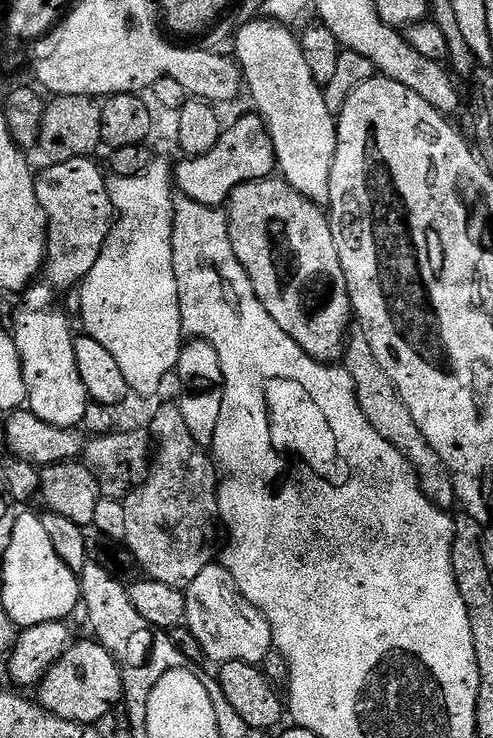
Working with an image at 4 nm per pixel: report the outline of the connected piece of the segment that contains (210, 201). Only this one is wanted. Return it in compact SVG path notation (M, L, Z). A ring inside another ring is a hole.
M251 114L252 116L240 116L236 121L233 122L232 125L225 127L223 131L220 133L220 137L218 138L218 146L214 146L214 150L210 150L206 154L202 154L201 156L189 156L187 158L181 159L181 164L178 163L174 168L174 184L178 189L180 196L185 196L186 198L190 198L196 202L202 202L204 206L210 206L211 208L220 208L221 206L227 205L228 196L237 188L238 186L242 186L246 182L254 182L255 180L266 180L269 179L277 171L278 165L276 163L276 151L274 150L274 142L272 141L272 135L268 133L268 127L266 126L266 122L262 119L258 114Z

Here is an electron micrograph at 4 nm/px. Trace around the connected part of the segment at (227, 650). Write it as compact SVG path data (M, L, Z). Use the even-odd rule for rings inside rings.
M223 563L207 564L194 578L194 582L186 589L186 626L194 634L201 653L209 656L216 666L226 662L246 662L247 664L263 665L266 654L273 651L272 631L270 622L253 604L242 595L236 585L236 577L230 575Z

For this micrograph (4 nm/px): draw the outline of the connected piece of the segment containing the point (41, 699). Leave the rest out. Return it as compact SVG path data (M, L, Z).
M95 639L73 642L38 685L38 702L58 718L97 722L124 698L124 683L116 659Z

